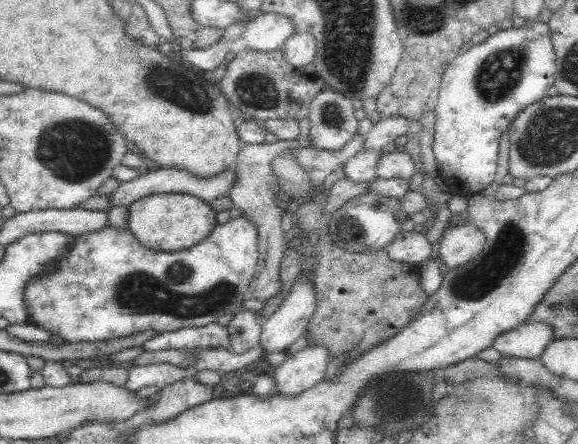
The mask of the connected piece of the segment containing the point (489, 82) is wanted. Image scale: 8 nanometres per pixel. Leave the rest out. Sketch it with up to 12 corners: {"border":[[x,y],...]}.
{"border":[[548,25],[446,67],[433,152],[452,194],[494,182],[502,132],[555,81]]}

